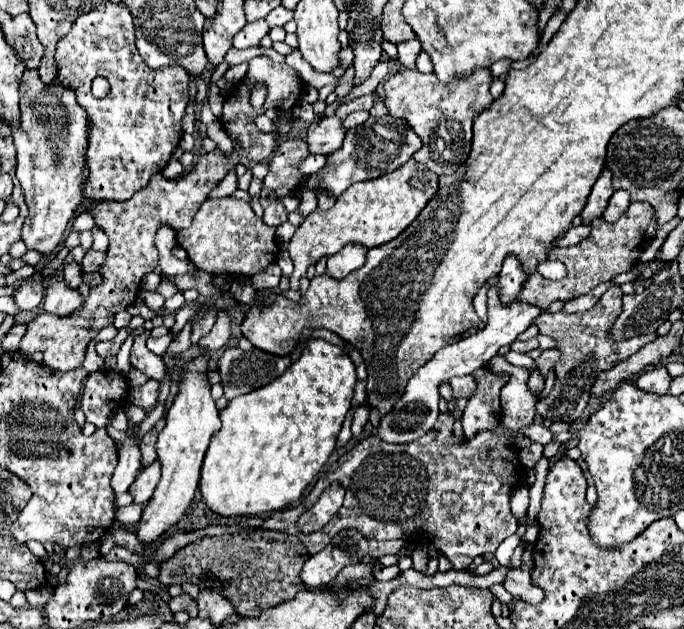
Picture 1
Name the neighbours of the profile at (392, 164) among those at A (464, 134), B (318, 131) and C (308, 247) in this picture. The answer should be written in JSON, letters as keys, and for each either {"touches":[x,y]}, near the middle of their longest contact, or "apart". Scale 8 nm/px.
{"A":{"touches":[411,129]},"B":{"touches":[340,145]},"C":{"touches":[375,178]}}

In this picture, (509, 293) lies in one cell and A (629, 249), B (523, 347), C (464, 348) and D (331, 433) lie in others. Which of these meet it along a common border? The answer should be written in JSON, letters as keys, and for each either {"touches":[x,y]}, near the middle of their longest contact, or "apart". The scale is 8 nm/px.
{"A":{"touches":[522,286]},"B":"apart","C":{"touches":[509,302]},"D":"apart"}

